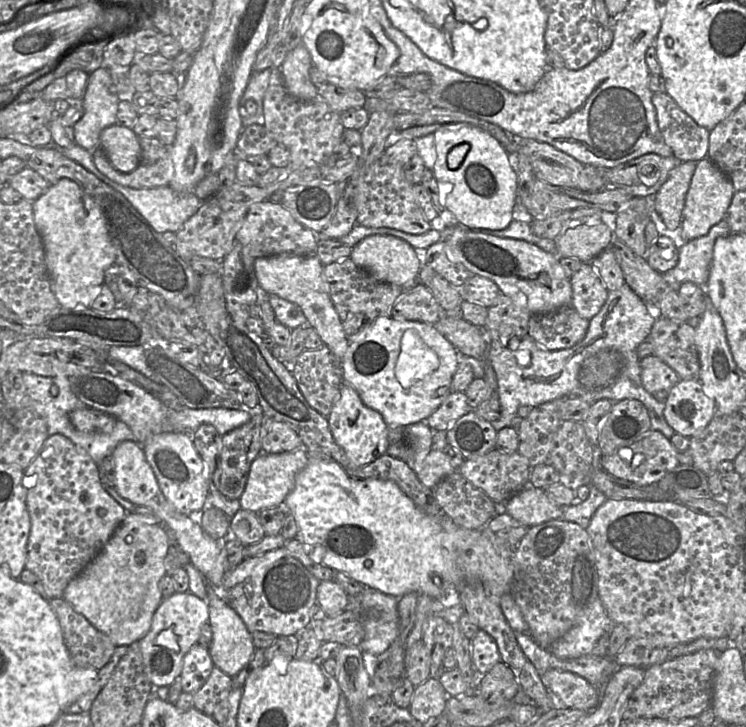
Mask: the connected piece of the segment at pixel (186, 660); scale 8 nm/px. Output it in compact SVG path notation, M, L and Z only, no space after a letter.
M195 644L183 657L182 671L179 680L182 691L194 694L208 679L214 667L208 649Z

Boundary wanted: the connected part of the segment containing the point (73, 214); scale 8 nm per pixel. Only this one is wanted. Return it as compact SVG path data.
M68 178L51 185L32 204L36 229L44 245L51 287L59 304L68 309L91 307L104 284L106 270L116 263L116 251L100 206Z

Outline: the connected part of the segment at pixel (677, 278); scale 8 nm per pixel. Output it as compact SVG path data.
M724 218L712 226L706 235L684 243L678 251L679 259L673 268L674 283L671 287L677 291L677 286L683 282L704 287L710 274L715 241L730 234L729 224Z

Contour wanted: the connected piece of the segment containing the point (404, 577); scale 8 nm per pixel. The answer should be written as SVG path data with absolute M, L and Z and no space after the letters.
M309 457L282 507L294 516L298 525L295 539L303 544L311 559L382 593L401 598L416 592L446 602L458 600L458 593L466 581L479 582L487 594L497 600L511 592L513 557L502 556L482 529L443 531L392 480L357 479L334 460L321 461Z

